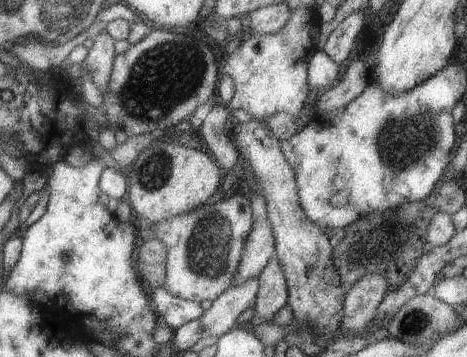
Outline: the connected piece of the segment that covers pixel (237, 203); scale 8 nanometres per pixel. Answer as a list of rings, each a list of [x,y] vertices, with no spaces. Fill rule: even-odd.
[[[239,191],[211,205],[201,205],[167,220],[142,224],[145,234],[165,244],[165,284],[163,288],[179,298],[201,302],[215,300],[225,292],[241,262],[243,244],[253,224],[249,199]]]

